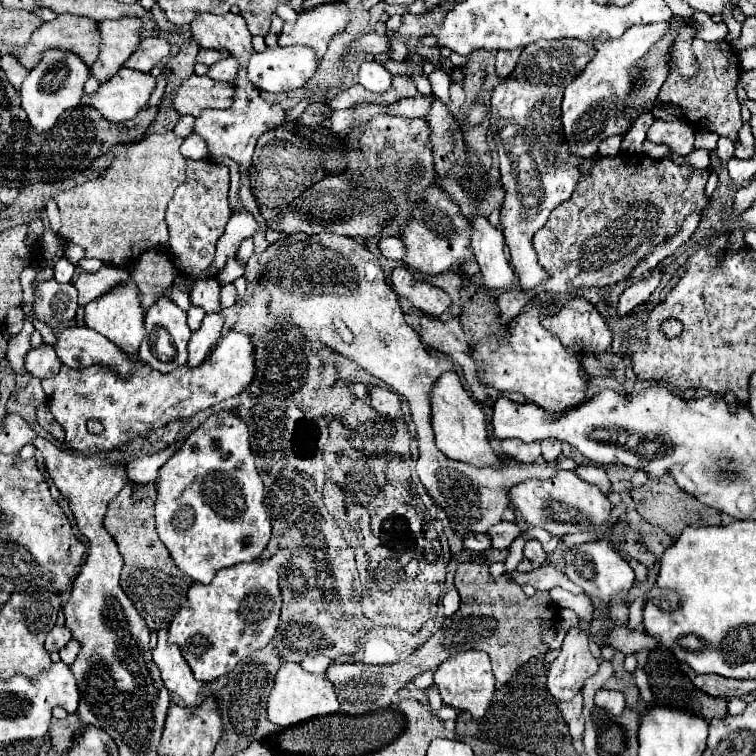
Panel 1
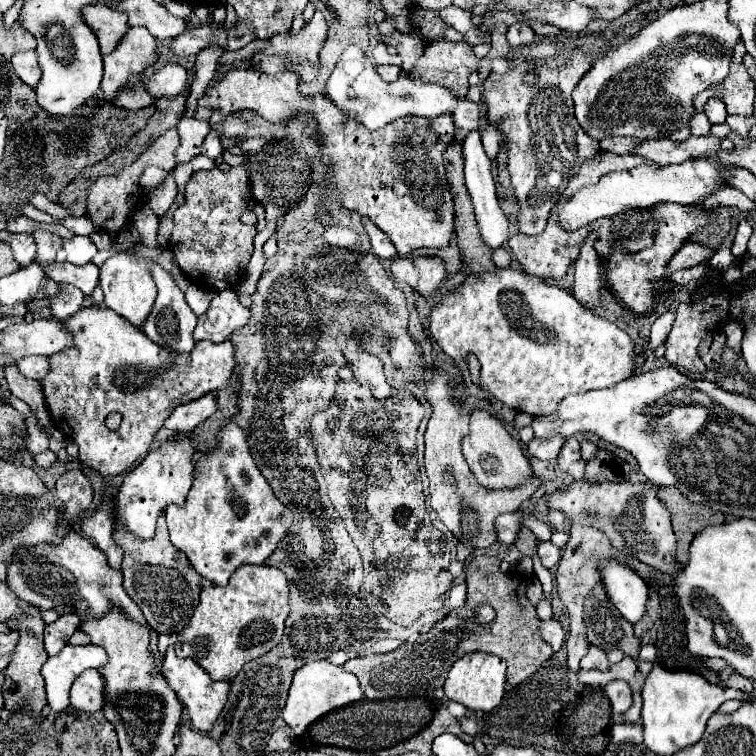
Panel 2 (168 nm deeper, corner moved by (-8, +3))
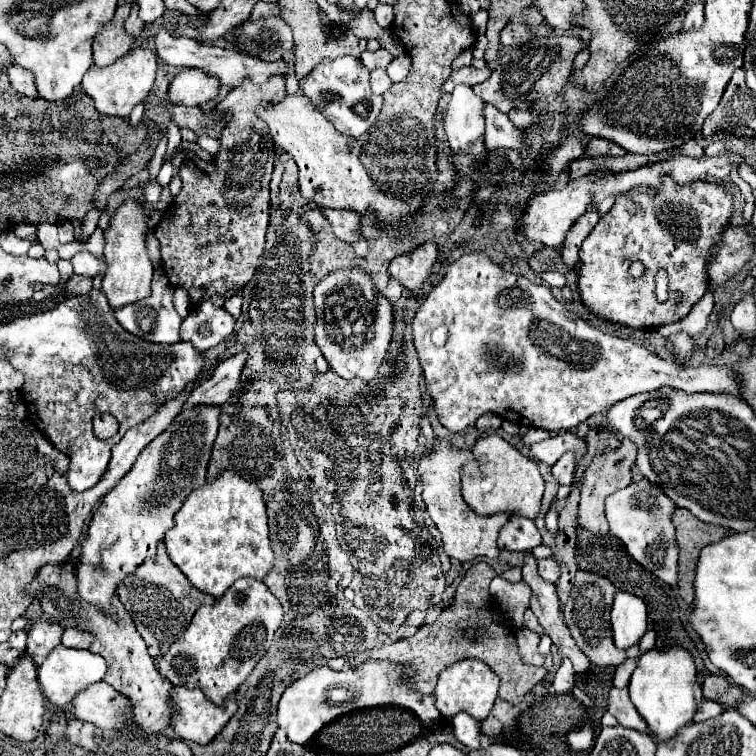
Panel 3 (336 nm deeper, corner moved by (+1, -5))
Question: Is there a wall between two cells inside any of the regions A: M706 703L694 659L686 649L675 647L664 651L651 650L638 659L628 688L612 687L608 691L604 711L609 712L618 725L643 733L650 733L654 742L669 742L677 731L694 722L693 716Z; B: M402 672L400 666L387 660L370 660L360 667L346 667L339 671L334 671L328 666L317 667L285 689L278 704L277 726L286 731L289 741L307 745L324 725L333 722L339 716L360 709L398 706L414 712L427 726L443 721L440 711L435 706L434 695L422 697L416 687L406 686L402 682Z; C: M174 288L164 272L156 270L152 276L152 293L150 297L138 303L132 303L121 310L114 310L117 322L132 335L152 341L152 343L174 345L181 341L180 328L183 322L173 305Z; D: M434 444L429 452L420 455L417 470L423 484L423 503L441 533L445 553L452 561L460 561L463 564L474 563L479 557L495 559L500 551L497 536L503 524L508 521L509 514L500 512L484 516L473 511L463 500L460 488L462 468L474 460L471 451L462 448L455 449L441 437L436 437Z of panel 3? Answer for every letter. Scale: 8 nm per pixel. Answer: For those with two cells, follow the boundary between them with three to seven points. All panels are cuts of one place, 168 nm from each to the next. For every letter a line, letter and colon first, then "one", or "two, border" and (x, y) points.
A: two, border (628, 688), (630, 701), (644, 721), (648, 731)
B: one
C: one
D: one

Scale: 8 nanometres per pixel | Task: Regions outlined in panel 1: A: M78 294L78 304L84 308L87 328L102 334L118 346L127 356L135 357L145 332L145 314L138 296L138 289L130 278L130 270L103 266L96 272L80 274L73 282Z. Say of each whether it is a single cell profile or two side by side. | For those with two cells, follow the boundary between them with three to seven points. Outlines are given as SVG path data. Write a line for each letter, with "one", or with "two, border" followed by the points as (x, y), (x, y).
A: two, border (130, 280), (118, 287), (114, 287), (85, 306)

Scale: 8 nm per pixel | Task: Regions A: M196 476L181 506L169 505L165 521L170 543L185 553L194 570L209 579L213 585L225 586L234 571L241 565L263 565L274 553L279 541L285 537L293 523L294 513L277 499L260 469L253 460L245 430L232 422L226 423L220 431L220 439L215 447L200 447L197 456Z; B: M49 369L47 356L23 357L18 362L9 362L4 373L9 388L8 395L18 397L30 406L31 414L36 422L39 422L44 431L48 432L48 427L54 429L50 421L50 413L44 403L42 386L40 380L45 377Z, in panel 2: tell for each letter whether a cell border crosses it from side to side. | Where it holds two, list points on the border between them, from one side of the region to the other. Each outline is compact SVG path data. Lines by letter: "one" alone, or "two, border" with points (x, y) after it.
A: one
B: two, border (17, 362), (15, 367), (22, 374), (39, 381)

